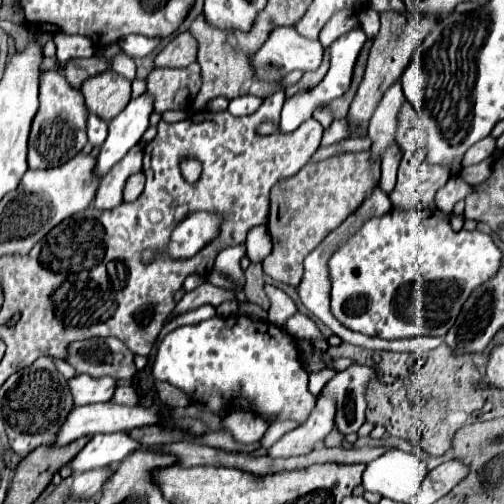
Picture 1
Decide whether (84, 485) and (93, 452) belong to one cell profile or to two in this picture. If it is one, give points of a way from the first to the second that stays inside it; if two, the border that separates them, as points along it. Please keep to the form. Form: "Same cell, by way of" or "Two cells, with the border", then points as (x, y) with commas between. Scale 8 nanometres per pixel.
Two cells, with the border (75, 474), (84, 473), (84, 471), (91, 471), (92, 469), (115, 467)

